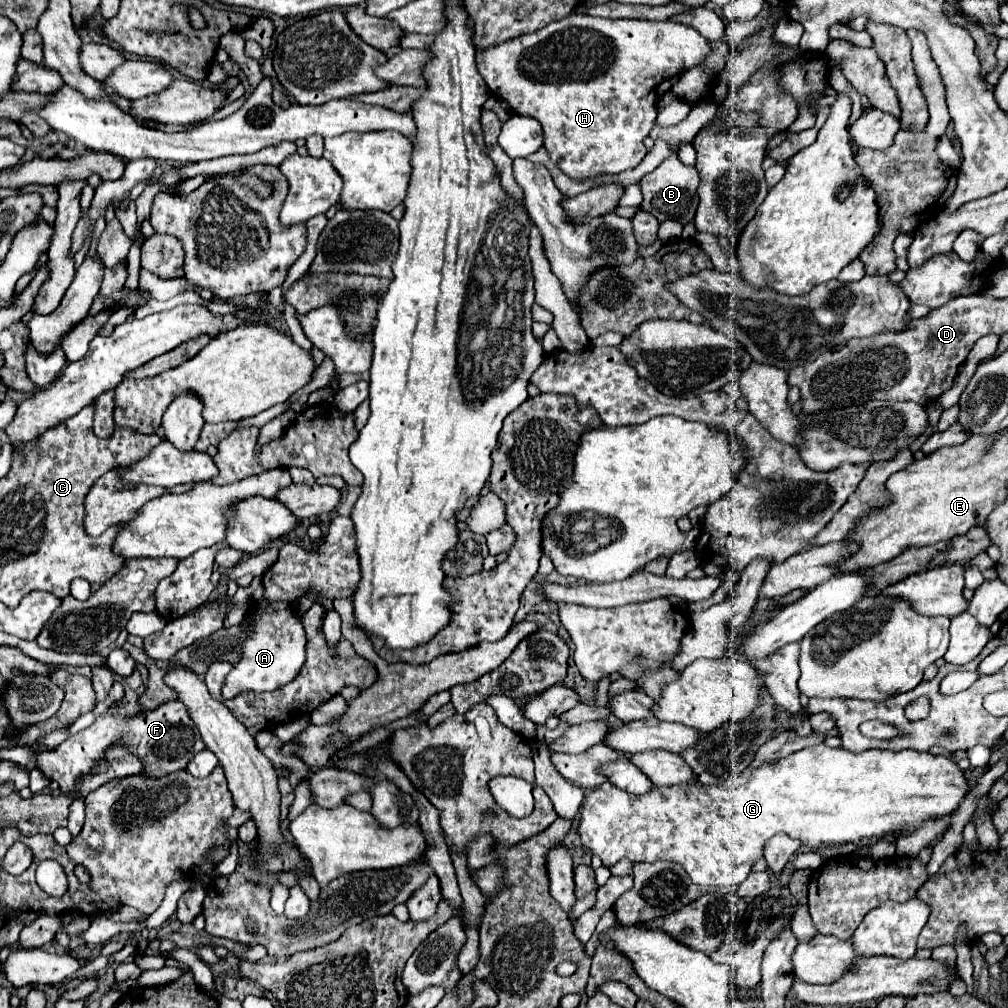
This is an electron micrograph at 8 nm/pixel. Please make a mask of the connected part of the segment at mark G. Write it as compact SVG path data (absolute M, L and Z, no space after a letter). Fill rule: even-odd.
M826 744L798 750L786 758L756 768L748 766L738 776L730 776L724 786L702 786L686 782L675 786L654 787L650 796L630 796L612 784L600 784L582 802L578 834L582 846L592 850L604 866L612 866L622 858L630 862L670 860L682 864L698 886L738 886L750 874L754 862L762 858L766 840L774 834L788 834L802 840L808 848L868 842L888 832L900 834L904 828L916 828L924 820L948 818L968 794L964 772L948 756L932 756L916 750L866 750L860 754L844 748L828 748Z

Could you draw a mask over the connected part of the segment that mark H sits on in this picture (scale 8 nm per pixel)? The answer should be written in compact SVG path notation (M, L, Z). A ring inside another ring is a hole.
M570 14L562 20L556 20L554 24L548 24L544 28L540 28L534 34L524 34L518 36L506 44L488 48L486 52L478 52L476 54L476 62L478 62L478 70L482 74L482 78L486 80L490 92L502 100L506 100L512 108L512 112L520 114L520 116L530 116L534 120L538 120L542 124L542 132L544 132L544 148L548 150L548 156L552 158L552 162L562 168L562 172L568 178L574 180L586 180L586 178L596 178L602 174L620 174L624 170L636 168L642 158L646 156L646 146L644 146L644 138L650 134L654 120L656 120L656 112L658 112L658 98L664 92L670 92L672 86L678 82L678 78L682 76L684 70L700 64L706 56L710 54L710 42L700 36L694 28L686 26L686 24L676 24L676 22L648 22L648 20L610 20L610 18L594 18L594 16L584 16L584 14Z

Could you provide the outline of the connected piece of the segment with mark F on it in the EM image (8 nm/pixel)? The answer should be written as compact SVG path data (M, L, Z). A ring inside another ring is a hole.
M174 700L158 706L156 710L142 710L130 718L120 718L112 712L98 716L90 728L70 736L56 750L42 752L38 756L38 770L48 780L56 780L62 792L70 794L72 798L78 798L82 776L92 774L94 766L106 758L106 750L118 744L126 746L130 754L140 758L140 762L144 764L144 774L150 778L184 770L188 762L194 758L194 754L206 748L200 732L194 728L194 722L186 714L184 704L178 704L178 700Z

